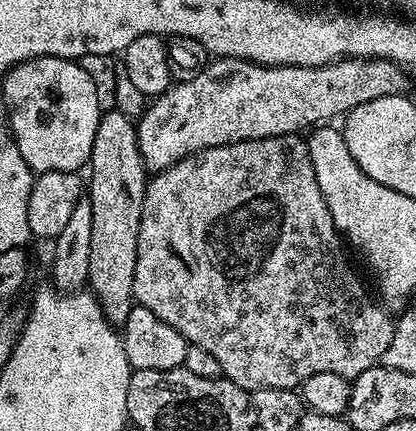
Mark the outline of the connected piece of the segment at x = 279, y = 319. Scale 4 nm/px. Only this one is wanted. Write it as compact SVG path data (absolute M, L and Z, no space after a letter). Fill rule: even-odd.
M288 133L258 141L240 141L193 153L171 167L154 172L148 178L143 215L139 223L133 299L136 304L147 307L147 311L159 315L163 323L171 323L171 327L175 327L175 331L179 331L179 335L183 335L190 345L203 347L203 351L209 352L218 361L221 377L241 389L296 390L307 379L311 379L311 375L319 375L319 371L331 371L331 375L352 379L380 362L383 351L391 347L395 321L392 316L388 317L390 314L376 300L373 302L369 298L348 256L350 254L343 244L343 238L331 219L331 211L327 211L327 199L323 199L323 191L319 191L319 179L315 175L315 167L311 167L308 140L296 133Z

